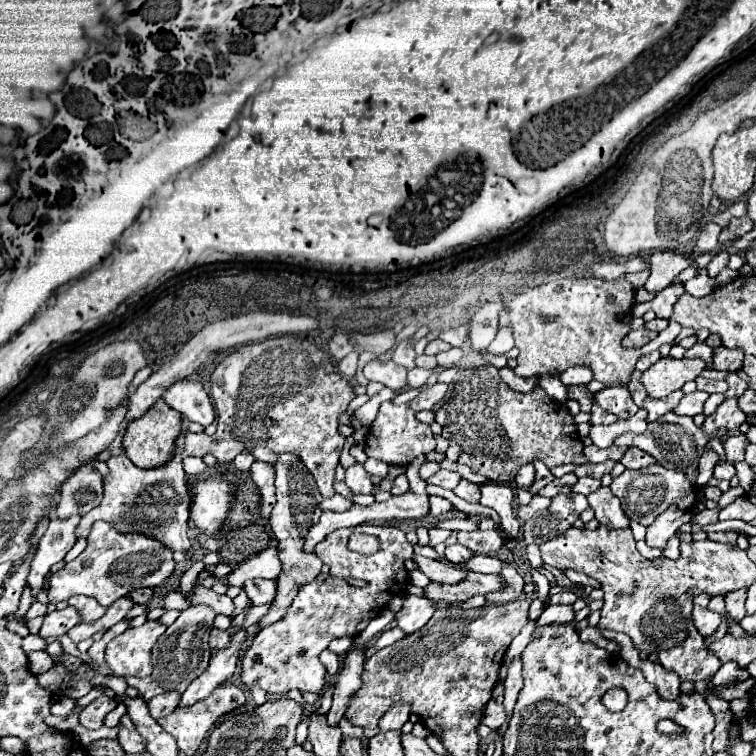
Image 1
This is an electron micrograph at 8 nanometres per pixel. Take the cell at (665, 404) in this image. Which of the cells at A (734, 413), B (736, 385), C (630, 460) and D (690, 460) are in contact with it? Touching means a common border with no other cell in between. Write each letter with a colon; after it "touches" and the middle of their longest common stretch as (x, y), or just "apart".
A: apart
B: apart
C: apart
D: touches (660, 416)

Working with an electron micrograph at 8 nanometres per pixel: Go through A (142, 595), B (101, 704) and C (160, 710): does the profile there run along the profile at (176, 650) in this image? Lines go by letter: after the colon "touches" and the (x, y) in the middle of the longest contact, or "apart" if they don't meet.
A: apart
B: apart
C: touches (173, 691)

